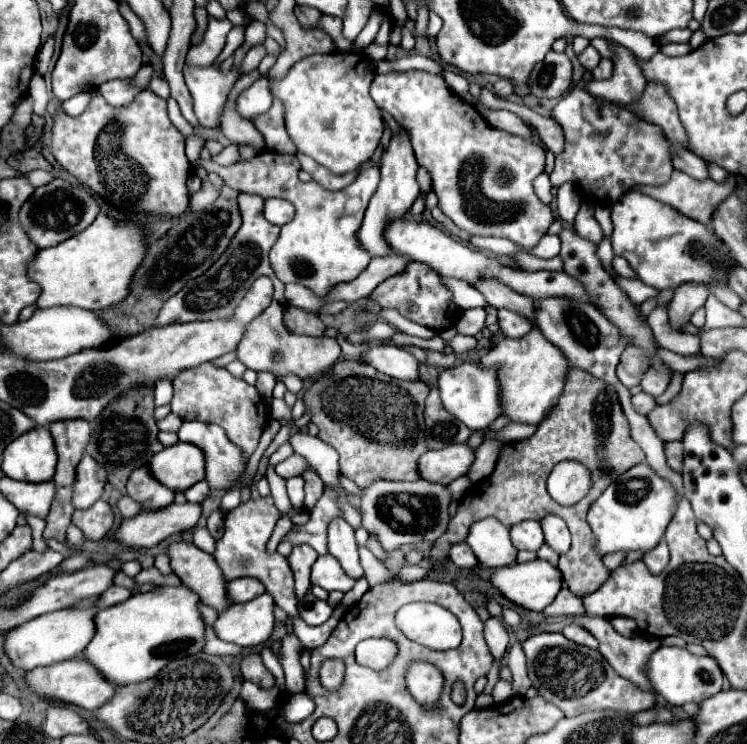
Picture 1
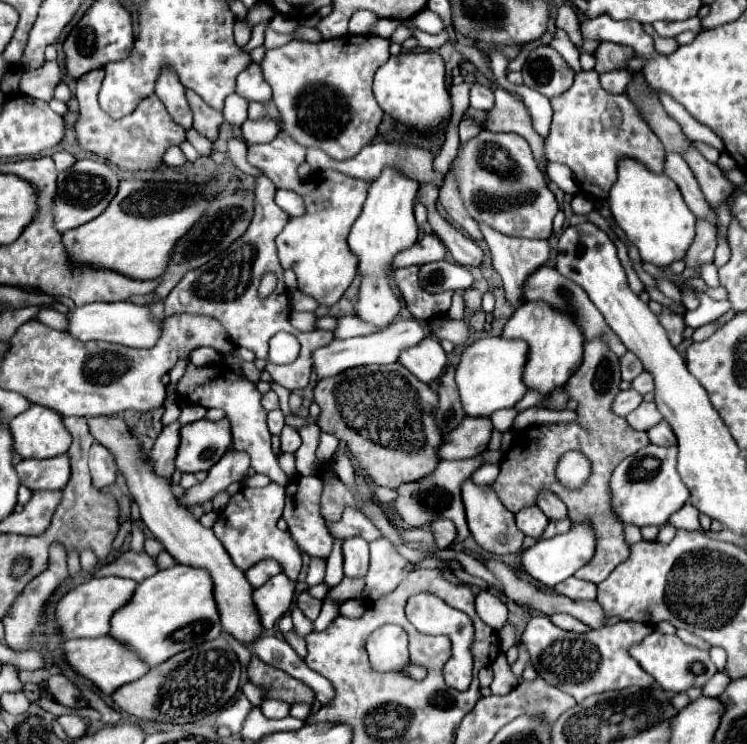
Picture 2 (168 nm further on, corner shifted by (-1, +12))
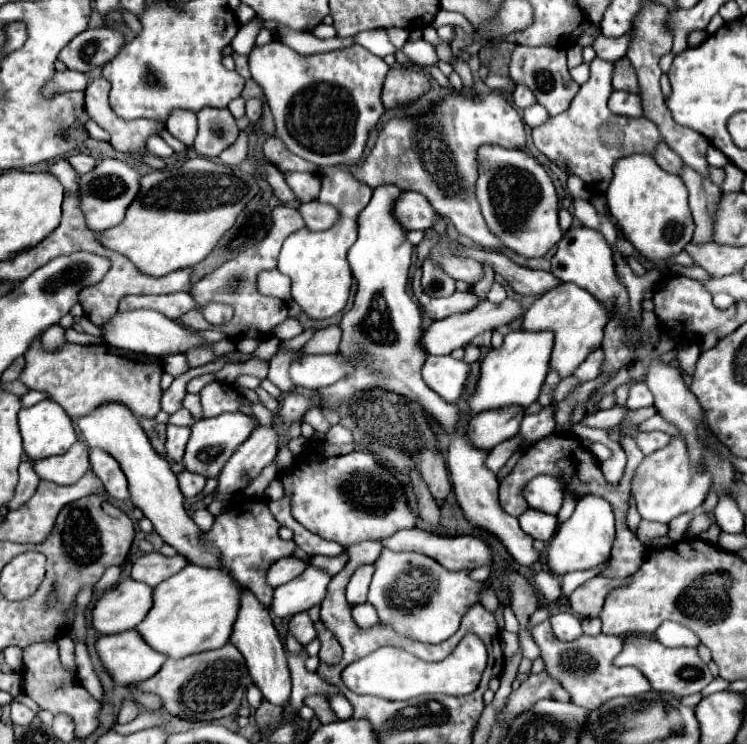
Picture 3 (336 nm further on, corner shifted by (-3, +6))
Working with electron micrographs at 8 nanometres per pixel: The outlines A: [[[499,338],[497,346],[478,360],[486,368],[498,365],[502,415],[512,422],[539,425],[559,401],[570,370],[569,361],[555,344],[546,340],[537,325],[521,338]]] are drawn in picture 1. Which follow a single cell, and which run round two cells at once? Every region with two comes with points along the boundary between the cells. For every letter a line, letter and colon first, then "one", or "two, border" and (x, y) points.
A: one

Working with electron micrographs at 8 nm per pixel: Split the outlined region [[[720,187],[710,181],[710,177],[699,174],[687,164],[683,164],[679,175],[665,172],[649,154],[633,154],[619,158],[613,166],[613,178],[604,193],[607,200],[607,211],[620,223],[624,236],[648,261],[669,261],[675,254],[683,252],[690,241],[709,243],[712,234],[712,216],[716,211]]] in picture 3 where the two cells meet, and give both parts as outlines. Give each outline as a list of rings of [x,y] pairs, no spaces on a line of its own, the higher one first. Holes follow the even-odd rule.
[[[651,155],[619,158],[604,195],[608,213],[618,220],[625,238],[648,261],[669,261],[692,241],[695,224],[688,203],[688,189],[679,175],[665,172]]]
[[[687,164],[682,165],[679,176],[689,193],[688,203],[695,224],[692,241],[709,243],[709,237],[712,234],[713,211],[716,211],[723,192],[720,187],[710,181],[710,177],[699,174]]]

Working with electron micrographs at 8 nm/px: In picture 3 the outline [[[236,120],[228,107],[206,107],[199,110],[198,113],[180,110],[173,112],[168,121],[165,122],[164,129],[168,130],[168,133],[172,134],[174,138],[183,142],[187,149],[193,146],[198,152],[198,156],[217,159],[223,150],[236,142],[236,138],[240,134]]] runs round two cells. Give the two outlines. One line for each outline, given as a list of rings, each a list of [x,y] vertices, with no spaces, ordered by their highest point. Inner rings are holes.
[[[206,107],[196,113],[197,136],[193,148],[198,156],[217,159],[218,155],[232,146],[240,134],[234,115],[228,107]]]
[[[187,110],[174,111],[165,122],[164,129],[183,142],[188,149],[194,145],[194,139],[197,136],[196,113]]]

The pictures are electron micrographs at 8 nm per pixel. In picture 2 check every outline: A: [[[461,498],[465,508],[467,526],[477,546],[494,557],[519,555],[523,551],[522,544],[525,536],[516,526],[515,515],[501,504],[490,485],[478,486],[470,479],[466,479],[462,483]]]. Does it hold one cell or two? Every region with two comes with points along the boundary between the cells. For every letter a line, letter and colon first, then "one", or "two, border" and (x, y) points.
A: one

